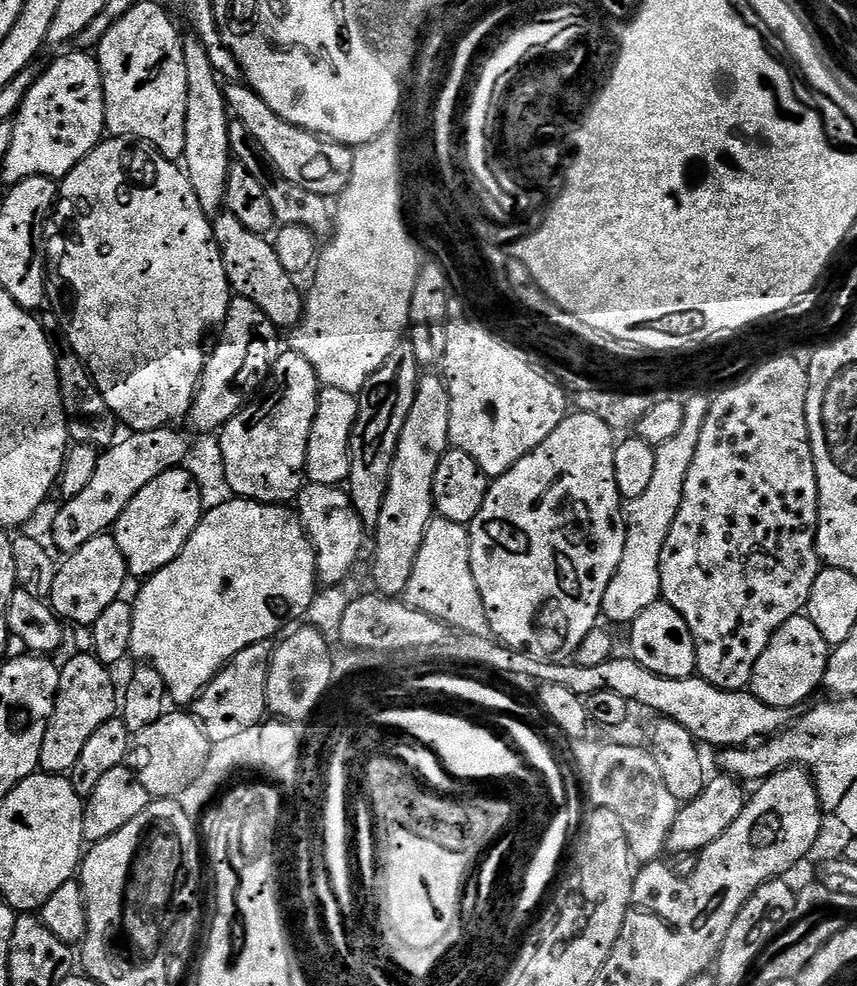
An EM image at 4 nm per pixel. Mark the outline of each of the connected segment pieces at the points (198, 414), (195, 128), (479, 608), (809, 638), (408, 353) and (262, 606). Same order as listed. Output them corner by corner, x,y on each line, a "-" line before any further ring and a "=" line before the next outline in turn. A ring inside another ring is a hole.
233,295
228,303
228,313
224,319
220,332
220,345
216,349
207,353
204,362
204,373
200,379
200,386
196,389
196,397
192,403
190,421
200,432
212,432
224,427
239,414
242,407
242,399
236,393
234,382
243,372
244,366
248,362
248,355
252,352
256,340
264,342
276,342
279,340
281,333
272,325
270,318
254,306
252,300
247,300
238,295
=
195,34
185,35
183,42
182,58
186,58
186,150
182,164
188,173
190,186
194,186
194,194
198,194
202,210
209,218
215,218
225,207
228,171
234,163
228,133
230,109
224,97
224,84
216,75
210,54
206,54
206,46
202,46
=
439,518
430,521
422,550
418,550
418,562
414,562
414,574
410,574
410,586
406,586
403,599
457,633
489,635
484,603
470,570
470,538
465,525
=
806,614
790,618
777,630
774,638
770,638
770,646
758,658
752,671
750,691
767,706
799,709
803,700
811,701
812,695
824,683
830,645
822,634
818,634
818,626
810,622
=
401,342
394,350
394,354
390,354
390,358
386,358
386,362
382,362
380,369
368,379
364,391
359,393
360,413
352,431
352,472
346,481
346,488
357,513
368,526
376,525
378,514
382,514
382,502
386,498
390,470
398,450
398,438
402,434
402,426
406,426
408,421
410,406
414,406
416,401
421,375
422,369
414,352
414,346
410,342
=
228,498
225,504
220,504
217,508
209,507
205,511
204,517
200,519
194,530
194,534
190,534
186,546
182,546
182,550
178,554
178,558
174,558
174,562
170,562
165,568
155,572
153,576
147,577
141,584
144,585
141,586
140,593
137,594
136,600
134,599
132,604
134,631
130,634
131,655
137,656
135,658
137,661
152,665
158,670
158,674
162,674
173,705
188,706
201,695
204,688
211,683
222,667
239,651
245,650
252,644
271,641
271,636
277,635
276,637
279,637
289,627
287,624
291,620
298,618
300,620
306,616
312,599
318,591
316,552
300,523
300,517
291,507
282,504
259,504
257,500

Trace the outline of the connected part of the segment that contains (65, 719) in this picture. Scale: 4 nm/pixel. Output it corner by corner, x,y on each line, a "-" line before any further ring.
94,654
88,656
72,656
60,668
60,685
54,700
54,710
50,714
50,722
46,726
46,738
42,738
42,754
39,771
44,774
71,773
74,762
78,762
86,742
93,736
94,730
102,726
102,722
113,719
118,712
118,684
112,681
109,665
103,664

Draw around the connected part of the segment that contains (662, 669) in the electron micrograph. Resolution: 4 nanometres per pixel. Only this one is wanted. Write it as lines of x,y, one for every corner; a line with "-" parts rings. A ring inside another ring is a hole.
662,598
654,602
654,606
646,606
638,618
630,625
632,633
628,636
628,648
632,659
646,670
652,671
662,678
690,679
696,676
696,651
694,650
694,634
690,634
690,626
686,626
686,618
674,610

